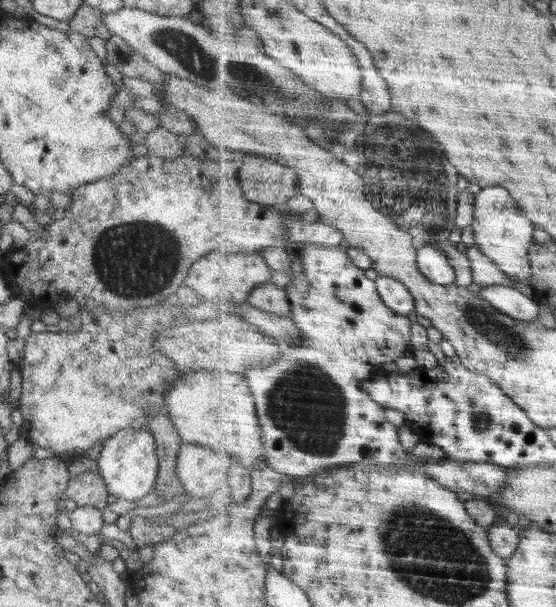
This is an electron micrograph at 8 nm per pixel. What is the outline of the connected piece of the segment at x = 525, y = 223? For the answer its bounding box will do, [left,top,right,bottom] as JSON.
[472,186,535,286]

